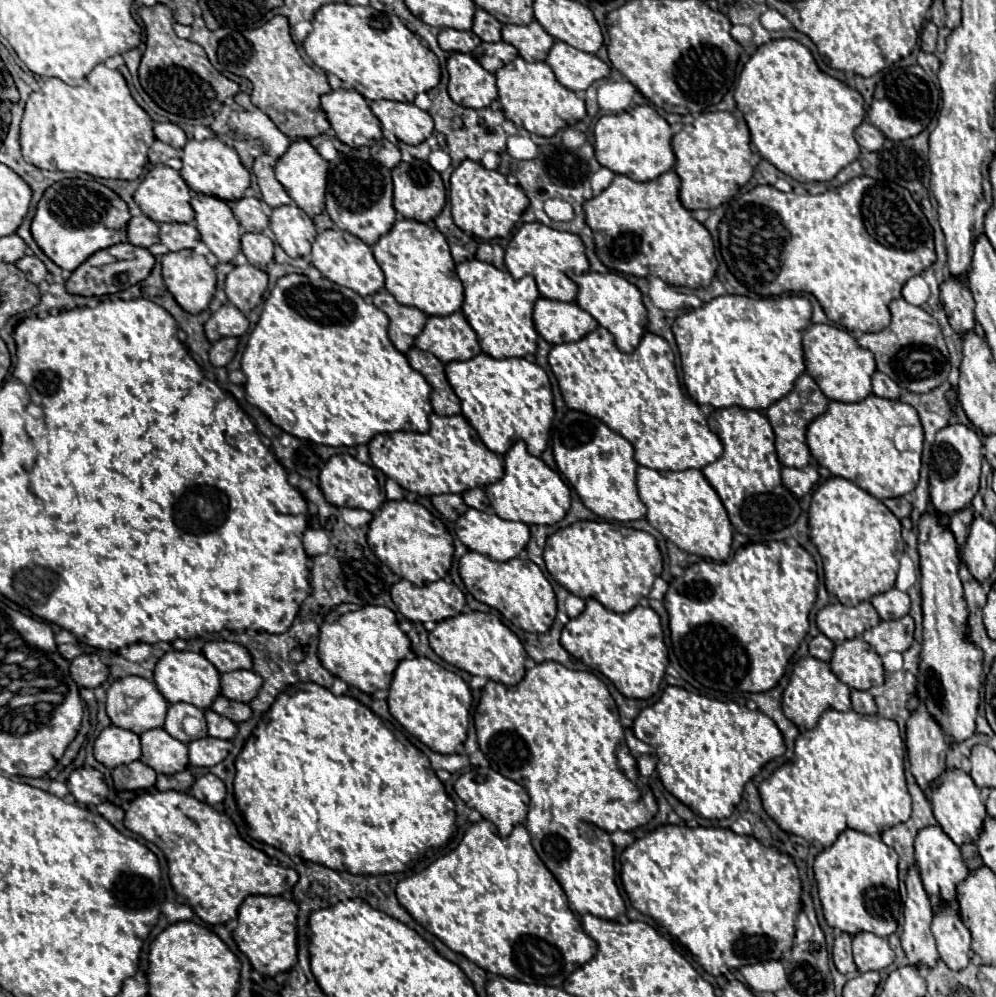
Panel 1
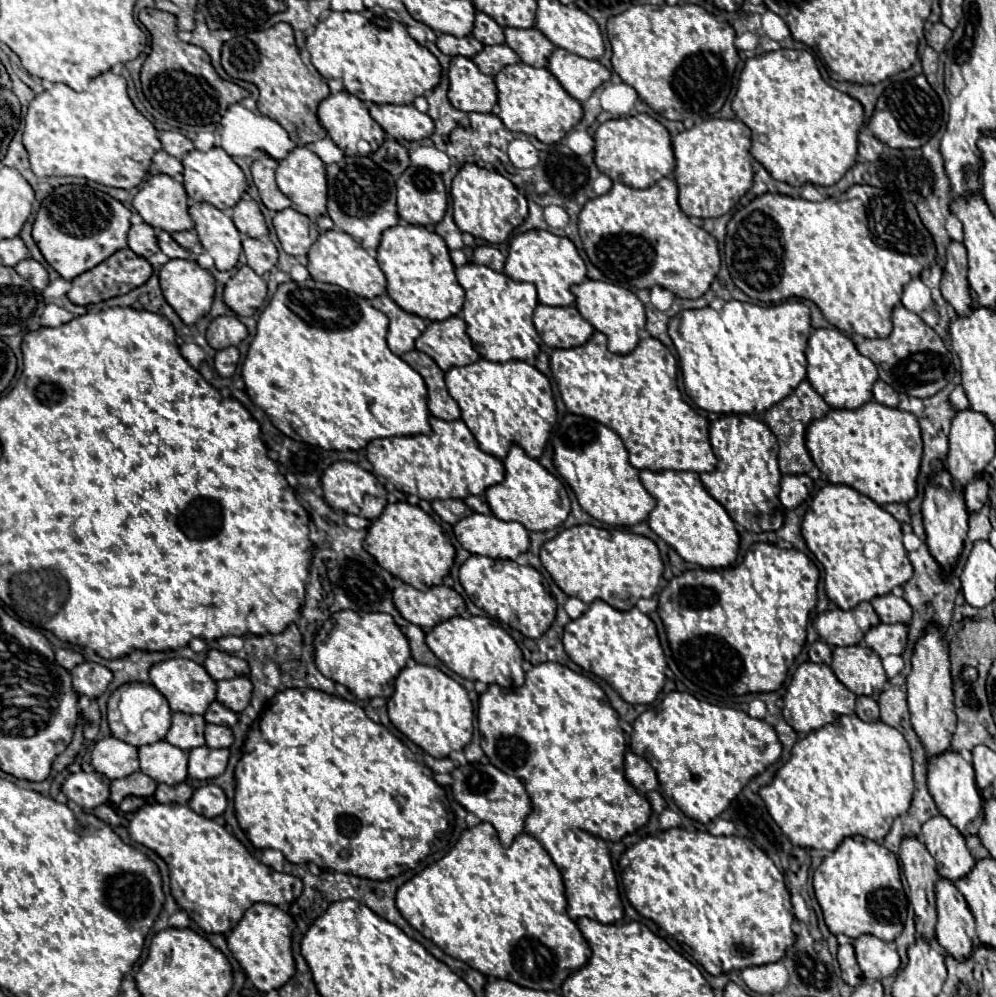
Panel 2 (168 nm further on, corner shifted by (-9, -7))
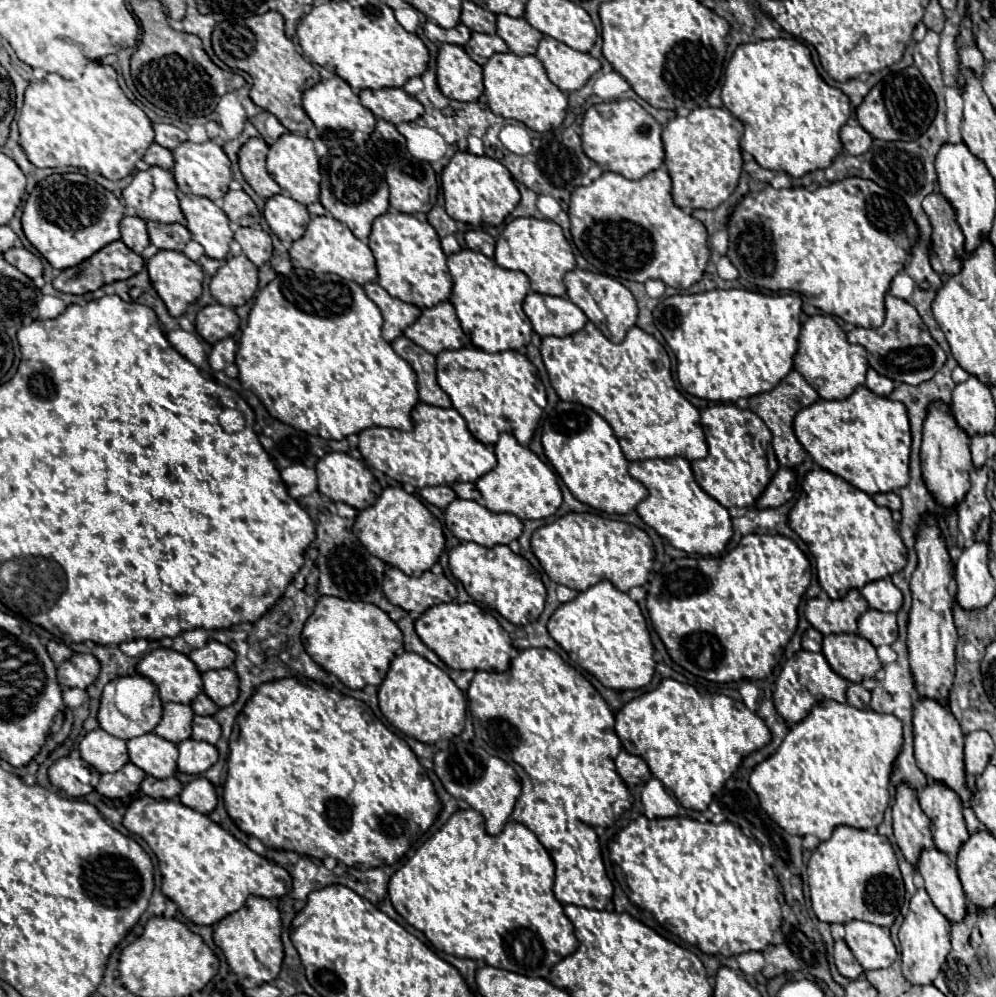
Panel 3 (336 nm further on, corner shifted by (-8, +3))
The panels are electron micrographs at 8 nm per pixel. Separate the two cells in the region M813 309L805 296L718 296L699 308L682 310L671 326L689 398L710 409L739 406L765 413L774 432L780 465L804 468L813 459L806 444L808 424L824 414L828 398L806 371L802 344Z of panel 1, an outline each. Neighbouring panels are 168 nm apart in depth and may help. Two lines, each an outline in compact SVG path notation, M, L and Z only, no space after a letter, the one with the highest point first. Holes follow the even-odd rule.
M795 293L758 298L726 294L703 303L699 308L682 310L671 330L680 352L683 382L689 398L702 407L710 404L710 409L739 406L765 412L786 396L794 388L794 381L806 371L802 340L811 324L812 313L811 302Z
M802 373L794 381L794 388L764 412L774 432L774 447L778 462L782 467L804 468L804 466L811 464L813 457L810 455L810 450L806 444L806 429L816 416L826 412L828 403L828 398L820 391L818 384L808 373Z

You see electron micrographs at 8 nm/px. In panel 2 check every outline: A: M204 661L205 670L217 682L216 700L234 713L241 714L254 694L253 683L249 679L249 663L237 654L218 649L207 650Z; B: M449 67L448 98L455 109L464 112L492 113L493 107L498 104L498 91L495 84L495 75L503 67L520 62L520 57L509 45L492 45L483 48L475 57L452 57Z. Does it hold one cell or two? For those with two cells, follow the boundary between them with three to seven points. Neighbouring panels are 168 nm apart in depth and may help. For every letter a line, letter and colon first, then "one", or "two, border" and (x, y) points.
A: two, border (248, 676), (238, 674), (217, 682)
B: two, border (472, 58), (474, 64), (482, 72), (494, 78)

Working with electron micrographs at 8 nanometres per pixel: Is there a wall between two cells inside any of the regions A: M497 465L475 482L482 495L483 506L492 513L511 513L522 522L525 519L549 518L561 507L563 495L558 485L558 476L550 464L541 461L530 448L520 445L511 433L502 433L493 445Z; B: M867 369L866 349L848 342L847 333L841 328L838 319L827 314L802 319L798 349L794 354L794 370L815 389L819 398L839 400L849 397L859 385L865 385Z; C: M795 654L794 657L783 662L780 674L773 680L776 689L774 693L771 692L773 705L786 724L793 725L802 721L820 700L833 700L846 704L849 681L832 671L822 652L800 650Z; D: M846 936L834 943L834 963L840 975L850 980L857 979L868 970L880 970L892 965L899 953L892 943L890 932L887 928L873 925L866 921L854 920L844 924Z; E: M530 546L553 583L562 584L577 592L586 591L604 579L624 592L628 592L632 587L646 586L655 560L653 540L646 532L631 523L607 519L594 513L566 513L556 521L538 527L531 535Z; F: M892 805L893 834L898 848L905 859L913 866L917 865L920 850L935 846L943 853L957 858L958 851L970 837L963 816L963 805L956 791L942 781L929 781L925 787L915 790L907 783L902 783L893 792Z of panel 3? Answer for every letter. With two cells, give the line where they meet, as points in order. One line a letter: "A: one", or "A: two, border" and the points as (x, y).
A: one
B: one
C: one
D: two, border (843, 939), (855, 960), (865, 970)
E: one
F: two, border (917, 790), (916, 795), (921, 809), (929, 819), (929, 831), (935, 845)

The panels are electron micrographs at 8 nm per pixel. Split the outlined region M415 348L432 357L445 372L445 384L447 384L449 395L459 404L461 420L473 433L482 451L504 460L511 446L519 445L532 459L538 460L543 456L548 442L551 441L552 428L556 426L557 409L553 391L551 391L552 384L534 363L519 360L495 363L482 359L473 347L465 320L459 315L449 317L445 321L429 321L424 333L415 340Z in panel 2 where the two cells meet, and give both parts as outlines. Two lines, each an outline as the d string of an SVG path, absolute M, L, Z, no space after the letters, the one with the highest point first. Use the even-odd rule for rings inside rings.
M459 315L445 321L429 321L424 333L415 340L415 348L432 357L443 372L481 359L467 333L465 320Z
M481 358L471 365L453 367L445 372L445 384L449 395L461 408L461 420L475 436L481 450L501 460L507 457L512 445L519 445L535 460L542 457L546 451L548 442L551 441L552 428L557 422L556 402L551 391L552 384L547 378L534 363L519 360L495 363Z

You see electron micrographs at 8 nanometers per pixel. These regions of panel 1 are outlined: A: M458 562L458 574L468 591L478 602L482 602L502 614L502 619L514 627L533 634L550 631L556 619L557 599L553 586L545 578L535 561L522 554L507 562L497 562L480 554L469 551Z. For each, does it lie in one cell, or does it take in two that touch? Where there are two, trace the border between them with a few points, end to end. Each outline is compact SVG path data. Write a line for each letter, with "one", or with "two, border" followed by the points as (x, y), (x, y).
A: one

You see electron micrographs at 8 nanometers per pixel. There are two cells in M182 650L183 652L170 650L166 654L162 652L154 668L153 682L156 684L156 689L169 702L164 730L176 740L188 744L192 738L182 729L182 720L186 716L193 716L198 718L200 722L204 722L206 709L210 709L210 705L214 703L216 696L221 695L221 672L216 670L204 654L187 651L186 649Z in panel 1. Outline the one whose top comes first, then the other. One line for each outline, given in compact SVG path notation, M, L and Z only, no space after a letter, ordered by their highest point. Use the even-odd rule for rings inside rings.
M182 649L183 652L178 650L170 650L170 652L162 652L158 663L154 668L153 682L156 684L156 689L160 691L160 694L169 702L169 704L177 704L178 702L184 702L196 706L204 711L210 709L210 705L214 703L216 696L221 695L220 688L220 676L221 672L218 672L214 665L210 663L210 660L202 653L187 651Z
M184 702L169 704L163 728L170 736L176 738L176 740L188 744L192 738L182 729L182 720L184 720L186 716L193 716L194 718L198 718L200 722L204 722L205 711Z

